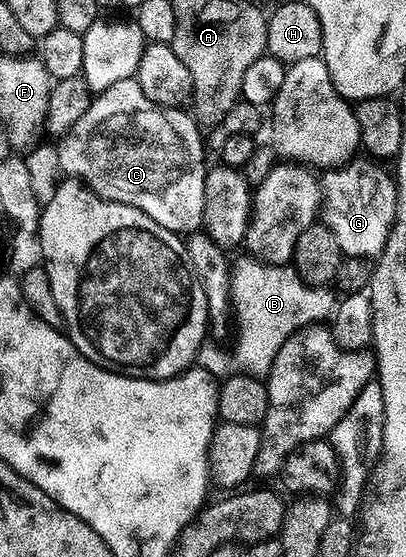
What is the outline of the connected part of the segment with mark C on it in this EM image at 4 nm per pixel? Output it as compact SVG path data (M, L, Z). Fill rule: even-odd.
M133 78L113 82L92 99L90 106L56 147L60 169L101 197L141 210L165 230L180 234L198 233L204 227L203 203L208 165L203 164L203 140L194 115L179 110L172 114L145 98L145 90Z

